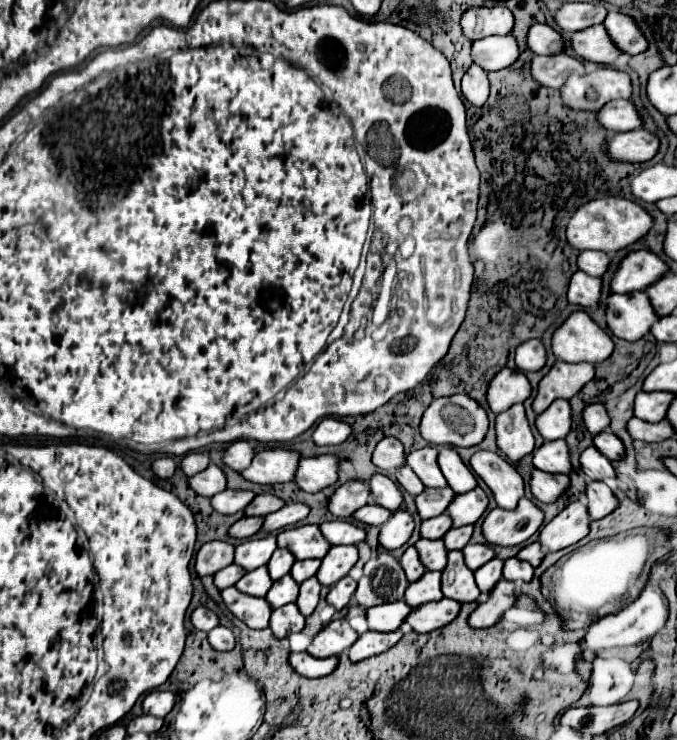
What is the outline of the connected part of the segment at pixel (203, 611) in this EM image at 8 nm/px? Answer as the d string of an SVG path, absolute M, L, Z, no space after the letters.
M198 607L198 609L192 613L192 625L194 625L196 629L200 629L200 631L212 631L214 627L220 625L220 617L218 617L214 611L206 609L206 607Z

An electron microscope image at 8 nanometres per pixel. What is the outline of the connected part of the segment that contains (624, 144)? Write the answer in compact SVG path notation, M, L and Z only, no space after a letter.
M626 131L626 133L612 133L606 151L610 151L612 159L628 161L628 163L644 163L650 161L660 149L660 139L646 131Z

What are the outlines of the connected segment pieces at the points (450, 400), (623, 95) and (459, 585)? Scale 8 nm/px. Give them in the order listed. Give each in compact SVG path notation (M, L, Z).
M460 393L452 397L440 397L432 401L432 405L424 411L422 423L420 423L422 437L432 445L452 445L452 447L474 447L482 443L482 439L488 433L488 415L478 405L476 399Z
M596 67L584 77L572 75L562 87L562 99L568 107L600 111L608 101L630 99L632 79L612 67Z
M460 551L448 553L448 565L442 571L442 593L444 593L444 597L450 597L458 603L476 601L480 595L480 591L474 583L474 575L466 567Z

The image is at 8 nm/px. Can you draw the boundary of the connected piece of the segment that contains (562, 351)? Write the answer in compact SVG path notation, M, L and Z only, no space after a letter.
M584 311L572 313L552 337L552 351L566 363L602 363L614 351L614 341Z

